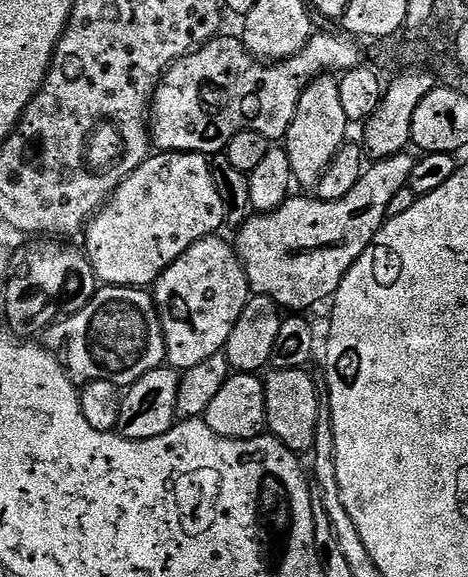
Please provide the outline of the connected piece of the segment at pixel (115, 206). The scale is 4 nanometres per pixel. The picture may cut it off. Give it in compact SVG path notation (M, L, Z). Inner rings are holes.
M154 152L119 187L109 200L93 214L83 230L83 252L90 261L94 275L102 286L127 285L149 287L161 272L179 259L204 237L214 236L225 225L225 208L209 170L210 158L199 153Z

